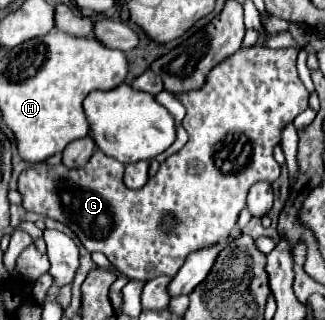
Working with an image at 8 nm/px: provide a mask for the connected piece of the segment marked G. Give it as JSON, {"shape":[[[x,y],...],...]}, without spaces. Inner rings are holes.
{"shape":[[[259,44],[253,48],[241,48],[209,72],[201,90],[177,94],[187,108],[187,116],[181,126],[187,130],[189,142],[177,154],[169,156],[141,190],[129,190],[123,184],[123,164],[97,150],[95,156],[79,170],[65,170],[63,164],[33,164],[25,168],[19,176],[23,208],[69,226],[89,252],[103,252],[115,270],[127,278],[153,280],[163,274],[175,276],[191,252],[219,244],[235,230],[237,216],[243,210],[247,192],[255,182],[273,183],[279,177],[281,166],[273,156],[273,148],[281,140],[283,126],[309,104],[309,92],[299,80],[295,60],[297,50],[293,48],[271,50]],[[165,218],[173,220],[169,232],[163,230]]]}

